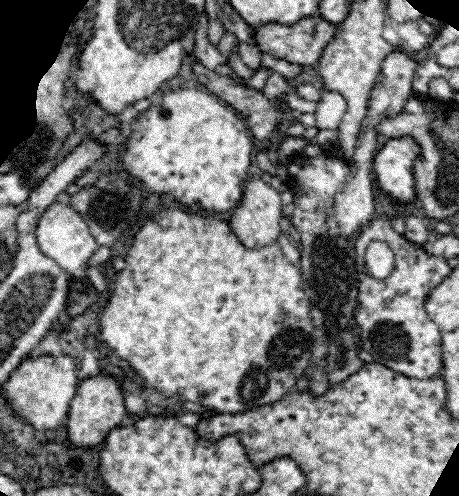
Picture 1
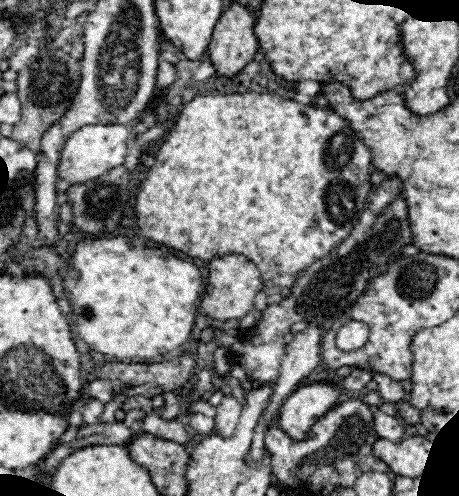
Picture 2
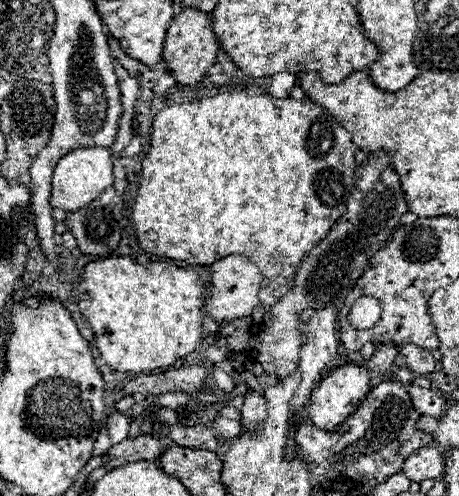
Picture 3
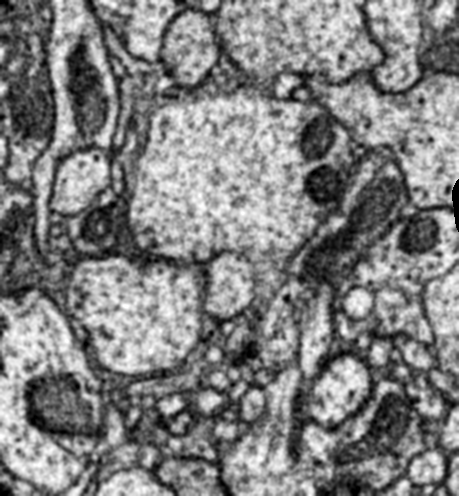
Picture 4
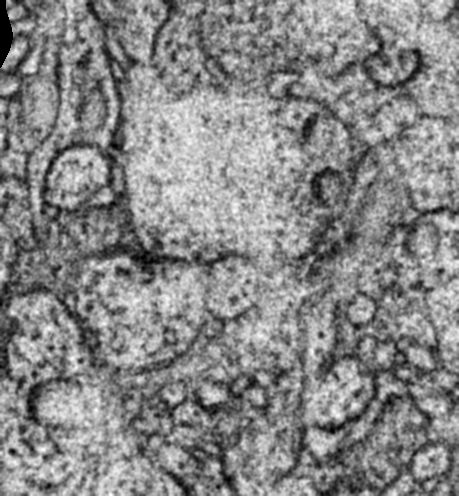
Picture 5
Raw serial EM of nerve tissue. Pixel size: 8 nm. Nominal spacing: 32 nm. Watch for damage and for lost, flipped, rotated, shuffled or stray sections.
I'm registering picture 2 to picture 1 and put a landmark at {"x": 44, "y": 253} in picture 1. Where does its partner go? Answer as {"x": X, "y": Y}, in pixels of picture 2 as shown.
{"x": 92, "y": 126}

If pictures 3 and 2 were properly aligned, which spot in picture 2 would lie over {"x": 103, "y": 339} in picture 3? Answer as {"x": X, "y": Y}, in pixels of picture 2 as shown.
{"x": 83, "y": 317}

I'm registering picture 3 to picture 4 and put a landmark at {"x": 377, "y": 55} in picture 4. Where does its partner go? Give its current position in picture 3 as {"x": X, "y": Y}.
{"x": 371, "y": 52}

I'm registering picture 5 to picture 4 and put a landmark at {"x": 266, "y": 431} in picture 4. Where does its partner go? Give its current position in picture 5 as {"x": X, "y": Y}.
{"x": 267, "y": 433}

